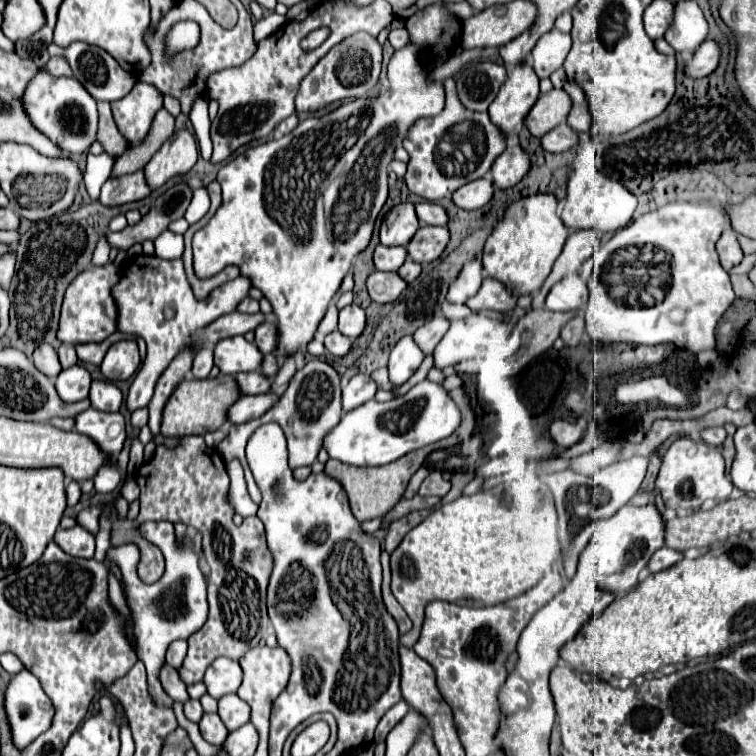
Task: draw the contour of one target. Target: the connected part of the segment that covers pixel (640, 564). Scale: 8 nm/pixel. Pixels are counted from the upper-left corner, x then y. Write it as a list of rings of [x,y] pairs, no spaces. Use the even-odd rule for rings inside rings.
[[[657,503],[647,505],[623,505],[615,515],[607,519],[595,521],[595,531],[591,537],[593,555],[597,561],[597,575],[605,589],[621,597],[629,589],[633,589],[635,583],[639,583],[641,571],[647,567],[647,561],[651,555],[665,545],[665,521],[661,517],[661,511]]]

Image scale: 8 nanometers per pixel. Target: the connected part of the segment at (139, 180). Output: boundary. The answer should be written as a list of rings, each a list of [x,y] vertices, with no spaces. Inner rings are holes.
[[[141,169],[131,175],[111,177],[109,181],[105,181],[105,185],[101,187],[99,201],[103,205],[123,205],[123,203],[139,201],[143,197],[147,197],[147,181]]]

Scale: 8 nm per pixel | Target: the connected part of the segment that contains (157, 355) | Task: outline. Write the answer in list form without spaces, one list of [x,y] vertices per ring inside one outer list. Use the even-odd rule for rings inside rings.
[[[139,255],[127,259],[123,277],[119,277],[119,281],[111,289],[111,295],[117,305],[117,331],[137,333],[147,343],[145,363],[135,375],[129,393],[125,397],[125,405],[129,413],[147,407],[147,401],[151,399],[151,389],[155,389],[155,381],[159,379],[159,373],[163,373],[163,369],[181,351],[183,341],[187,341],[189,333],[195,333],[195,329],[209,325],[213,319],[235,311],[237,303],[243,297],[247,297],[249,289],[251,283],[247,283],[247,279],[243,277],[237,277],[231,283],[215,287],[203,301],[199,301],[191,291],[181,259],[165,261],[151,255]]]

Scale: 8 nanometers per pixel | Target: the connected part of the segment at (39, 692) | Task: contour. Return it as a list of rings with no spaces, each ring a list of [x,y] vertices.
[[[23,669],[9,681],[9,685],[5,689],[5,715],[9,721],[13,745],[17,749],[27,747],[31,741],[35,741],[35,737],[39,737],[39,733],[47,731],[47,725],[51,725],[53,713],[55,711],[51,709],[51,701],[45,697],[45,693],[33,673],[27,673]]]

